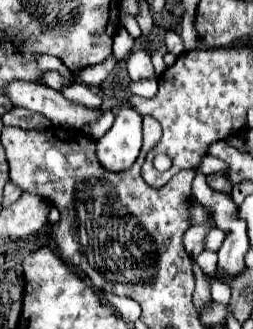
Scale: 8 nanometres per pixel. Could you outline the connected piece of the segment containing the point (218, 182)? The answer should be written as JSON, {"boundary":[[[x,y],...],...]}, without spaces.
{"boundary":[[[224,171],[216,175],[208,175],[208,185],[220,193],[228,193],[228,197],[232,195],[232,185],[228,185],[228,177],[224,177]]]}

